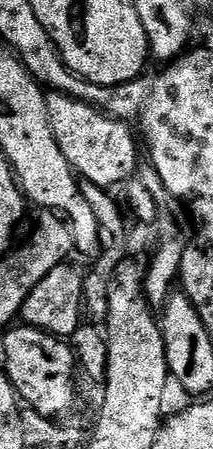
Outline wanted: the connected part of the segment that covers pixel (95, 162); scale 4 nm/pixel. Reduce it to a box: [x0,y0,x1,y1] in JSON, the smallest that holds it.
[47,94,139,190]

